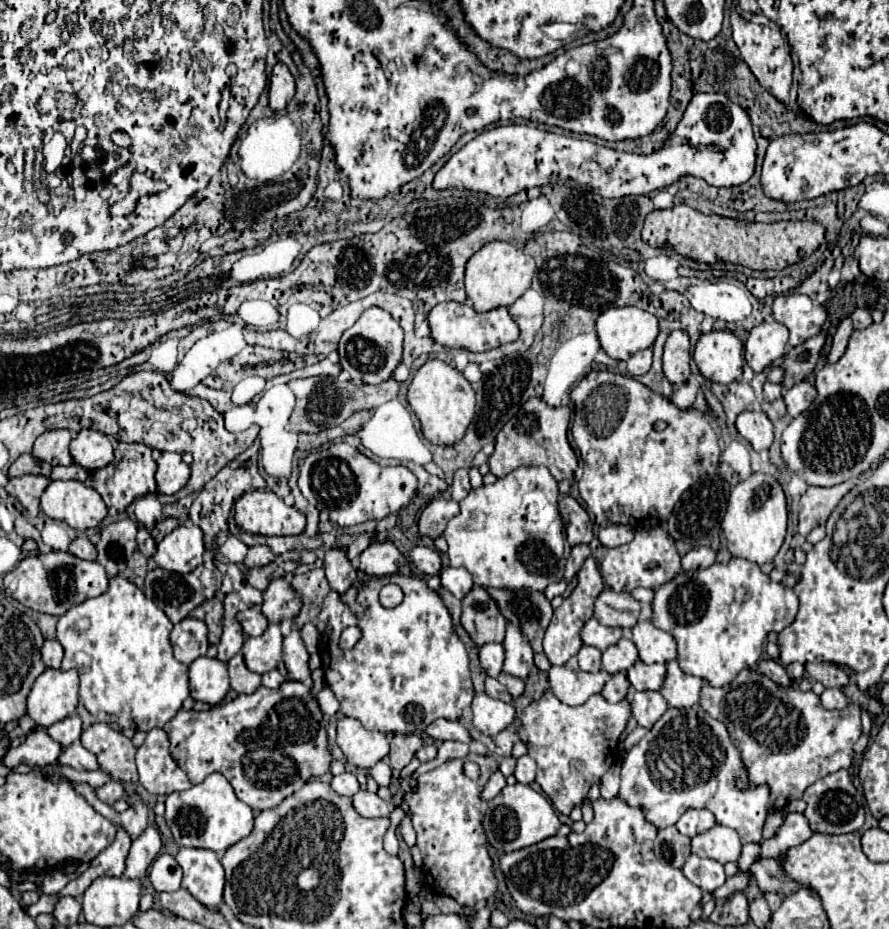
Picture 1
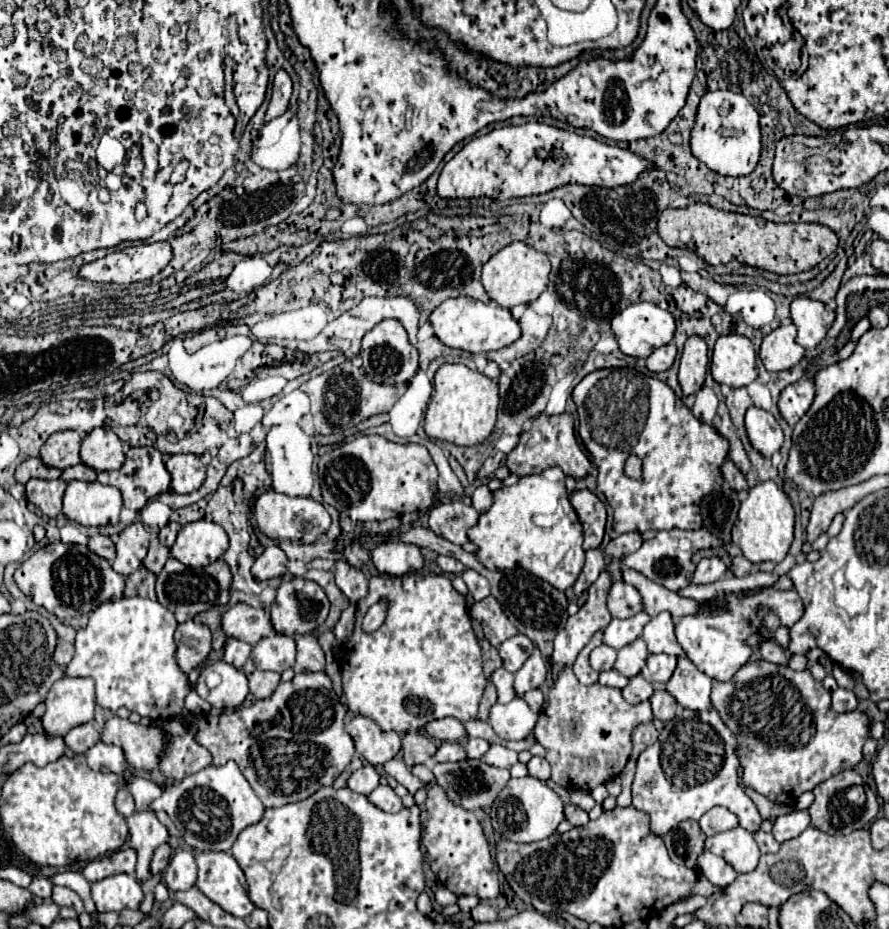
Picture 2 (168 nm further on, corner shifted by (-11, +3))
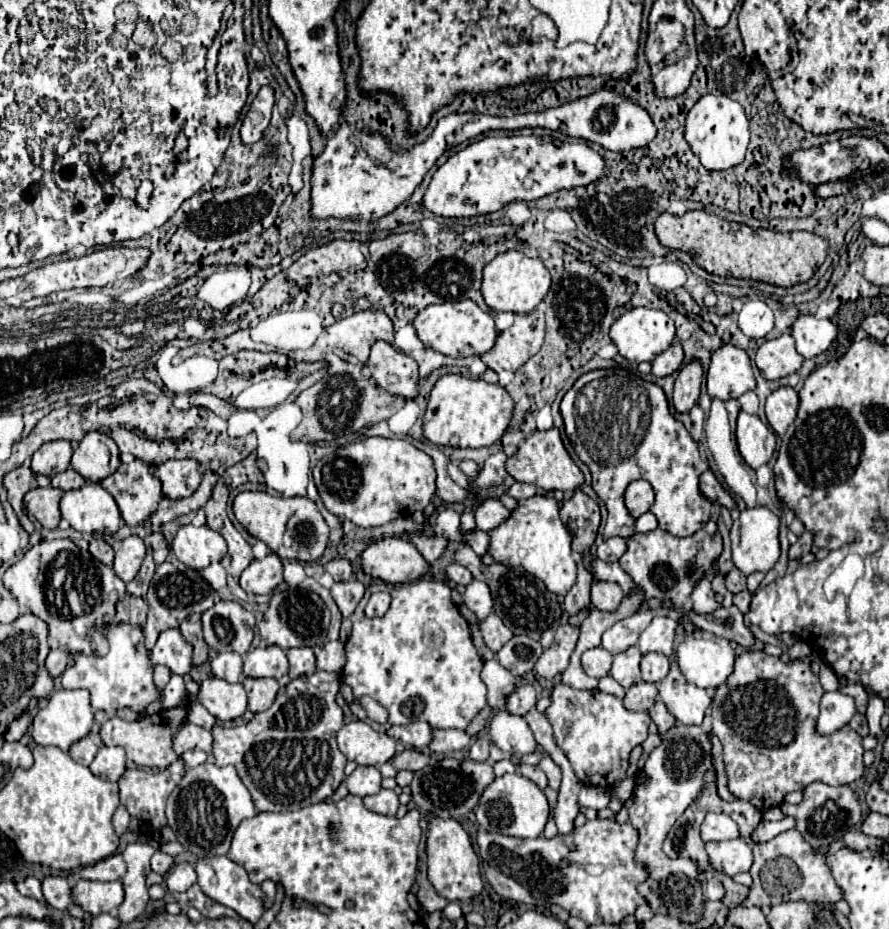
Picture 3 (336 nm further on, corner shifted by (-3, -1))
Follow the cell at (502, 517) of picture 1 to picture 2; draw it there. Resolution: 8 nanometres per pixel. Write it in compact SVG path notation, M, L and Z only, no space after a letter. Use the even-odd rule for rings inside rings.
M548 468L536 476L524 476L514 486L504 486L502 490L494 492L494 504L488 512L480 514L480 520L474 528L468 530L470 542L478 546L478 560L488 570L508 570L520 566L534 576L540 576L548 584L558 590L570 588L584 566L584 548L582 548L582 524L566 496L564 488L564 472L560 468Z

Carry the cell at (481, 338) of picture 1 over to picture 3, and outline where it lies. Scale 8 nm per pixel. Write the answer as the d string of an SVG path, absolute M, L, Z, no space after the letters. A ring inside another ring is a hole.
M472 300L444 302L444 304L428 306L416 316L416 320L412 324L424 346L428 346L440 354L452 356L452 358L480 356L480 354L488 352L496 344L496 338L498 338L498 330L494 326L492 314L480 310Z

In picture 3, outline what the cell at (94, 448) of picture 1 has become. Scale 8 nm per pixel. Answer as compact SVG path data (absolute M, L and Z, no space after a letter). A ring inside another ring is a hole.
M88 432L74 450L72 468L86 480L100 482L116 472L120 466L120 452L112 438L102 432Z

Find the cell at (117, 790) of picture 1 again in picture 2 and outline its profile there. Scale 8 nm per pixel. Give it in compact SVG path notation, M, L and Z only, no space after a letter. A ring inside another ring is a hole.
M122 788L122 790L118 792L118 796L116 796L116 808L118 808L118 812L120 812L124 818L132 816L132 812L134 812L134 798L132 798L132 794L130 794L126 788Z

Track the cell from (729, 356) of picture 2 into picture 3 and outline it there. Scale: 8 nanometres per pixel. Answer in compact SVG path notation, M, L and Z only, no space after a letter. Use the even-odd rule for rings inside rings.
M734 344L720 346L712 354L710 368L706 374L706 386L708 394L720 400L738 398L744 392L754 390L756 380L746 350Z

